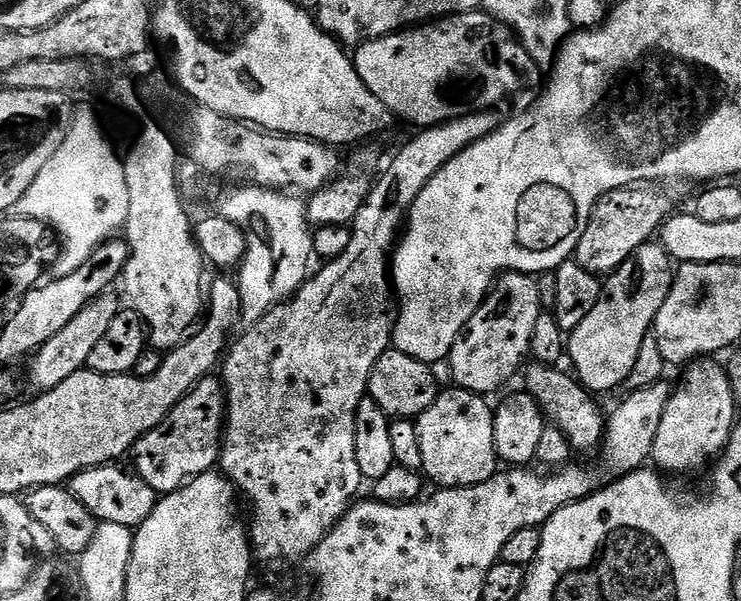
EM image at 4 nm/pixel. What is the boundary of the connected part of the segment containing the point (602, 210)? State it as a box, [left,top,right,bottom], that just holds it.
[576,187,669,274]

